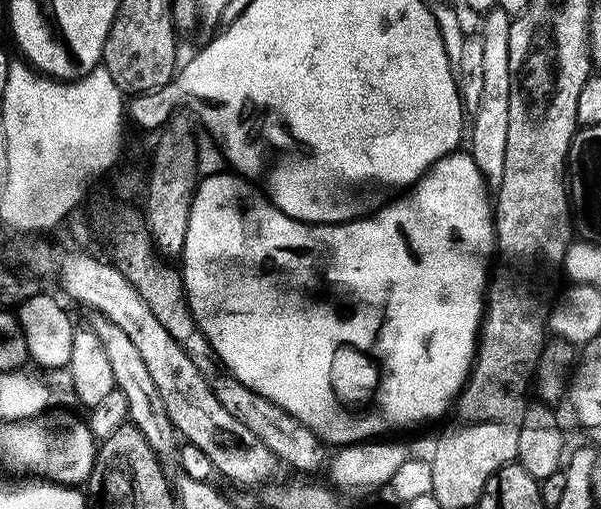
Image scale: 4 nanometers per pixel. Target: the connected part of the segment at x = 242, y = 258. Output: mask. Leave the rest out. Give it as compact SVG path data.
M456 151L442 157L414 185L380 205L374 213L355 221L340 221L338 225L313 225L282 213L252 182L234 172L220 171L212 177L204 177L195 188L181 254L181 274L187 305L224 369L245 383L245 387L296 417L328 446L354 445L356 441L394 434L391 433L394 429L407 429L422 421L435 421L443 416L446 418L453 402L467 384L471 366L475 363L479 326L483 323L485 312L489 266L496 252L495 214L492 198L489 193L487 197L487 192L489 186L483 180L483 173L470 152Z

